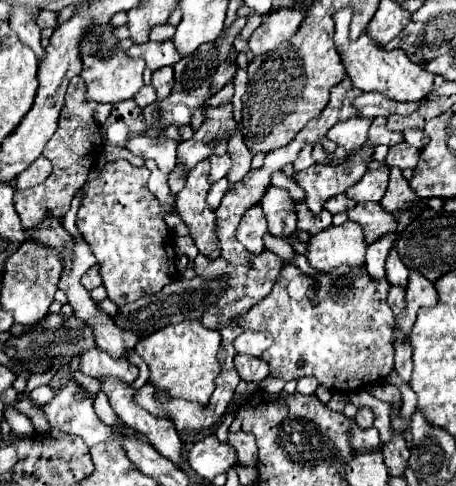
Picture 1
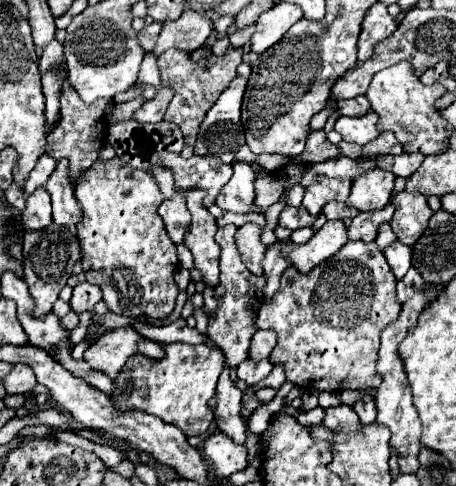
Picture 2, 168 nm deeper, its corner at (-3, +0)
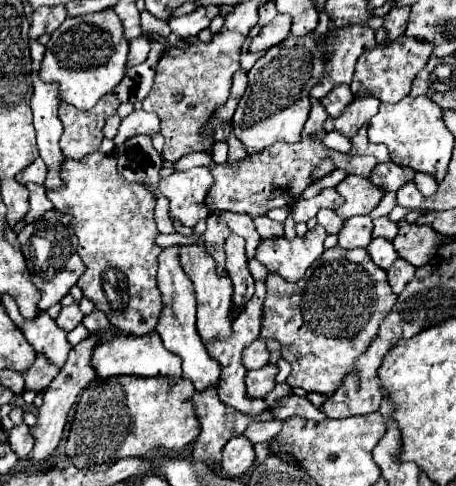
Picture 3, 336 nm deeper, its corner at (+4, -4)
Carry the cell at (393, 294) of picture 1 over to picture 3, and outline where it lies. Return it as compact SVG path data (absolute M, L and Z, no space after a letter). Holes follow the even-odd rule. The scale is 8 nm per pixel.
M401 258L387 270L393 294L399 296L403 292L405 284L409 284L409 280L413 280L413 272L415 272L415 266L409 266L409 262L405 262Z

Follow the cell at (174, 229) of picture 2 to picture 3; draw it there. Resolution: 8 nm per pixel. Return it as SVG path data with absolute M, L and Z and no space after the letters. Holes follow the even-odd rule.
M169 246L163 248L159 254L159 288L165 300L165 312L155 330L161 336L165 348L183 360L183 376L193 380L197 392L203 392L207 388L217 388L221 378L221 364L207 354L207 350L203 348L203 340L195 328L195 292L191 280L181 270L177 252L179 246Z

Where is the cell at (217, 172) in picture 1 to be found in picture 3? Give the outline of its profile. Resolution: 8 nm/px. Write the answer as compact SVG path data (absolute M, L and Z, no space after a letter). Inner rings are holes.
M199 166L185 172L173 172L167 178L161 180L161 194L169 200L169 212L185 226L195 226L201 218L209 216L209 210L205 208L205 196L209 192L209 186L213 184L213 174L209 168Z

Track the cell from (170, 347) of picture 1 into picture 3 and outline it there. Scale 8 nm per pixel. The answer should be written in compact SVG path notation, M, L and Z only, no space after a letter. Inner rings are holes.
M171 376L95 378L81 392L67 438L69 460L77 468L107 470L127 456L147 456L153 448L181 450L197 440L199 420L193 408L195 388L189 378L171 384Z

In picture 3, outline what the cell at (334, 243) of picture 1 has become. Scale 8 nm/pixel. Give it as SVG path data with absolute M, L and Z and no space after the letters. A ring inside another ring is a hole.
M317 224L303 238L263 240L257 248L255 258L265 264L271 274L279 274L289 282L297 282L307 272L307 268L325 252L325 238L325 228Z

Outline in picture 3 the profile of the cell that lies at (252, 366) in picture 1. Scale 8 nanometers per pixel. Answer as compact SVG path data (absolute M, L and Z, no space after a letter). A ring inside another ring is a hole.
M267 364L261 370L247 372L247 376L245 376L247 396L249 398L263 398L267 392L271 392L275 386L275 374L277 374L277 366L273 366L273 364Z

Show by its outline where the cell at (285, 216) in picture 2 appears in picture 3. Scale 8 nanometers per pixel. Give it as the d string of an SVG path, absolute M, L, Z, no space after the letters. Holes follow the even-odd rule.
M259 216L259 218L255 218L255 226L257 226L257 232L259 232L263 238L283 236L283 228L285 228L283 222L275 222L275 220L271 220L269 216Z

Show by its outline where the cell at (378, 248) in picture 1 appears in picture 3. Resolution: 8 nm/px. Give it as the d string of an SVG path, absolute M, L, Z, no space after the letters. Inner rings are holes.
M387 216L373 220L373 224L375 224L375 228L373 228L373 238L379 238L379 236L385 238L385 240L393 240L393 238L395 238L395 234L397 234L397 224L391 222Z

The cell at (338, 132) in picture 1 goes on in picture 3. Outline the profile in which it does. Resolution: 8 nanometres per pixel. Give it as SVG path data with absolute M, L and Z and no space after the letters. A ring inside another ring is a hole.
M369 96L369 98L355 98L351 106L345 108L345 112L333 120L335 130L347 138L353 138L357 130L369 122L379 110L379 100Z

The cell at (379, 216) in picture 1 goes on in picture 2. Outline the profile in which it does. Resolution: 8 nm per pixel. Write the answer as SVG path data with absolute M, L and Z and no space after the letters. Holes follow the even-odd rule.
M388 204L384 206L382 210L376 210L376 212L360 212L350 228L348 228L348 238L350 240L362 240L362 242L372 242L376 238L376 232L378 232L378 226L382 222L390 222L394 215L394 206Z

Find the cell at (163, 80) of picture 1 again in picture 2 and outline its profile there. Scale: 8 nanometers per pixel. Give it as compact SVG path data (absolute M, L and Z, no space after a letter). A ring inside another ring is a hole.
M160 86L158 94L156 94L152 100L144 102L142 108L138 108L138 110L134 112L132 118L134 118L134 120L140 120L140 122L144 122L144 124L158 124L158 122L162 122L170 98L172 98L172 88Z

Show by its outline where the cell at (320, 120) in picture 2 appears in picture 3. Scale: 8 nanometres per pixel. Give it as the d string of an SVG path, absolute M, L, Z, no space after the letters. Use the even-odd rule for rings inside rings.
M349 24L343 26L339 32L333 30L333 38L327 38L327 44L333 48L329 48L327 52L329 62L325 68L325 76L311 90L311 96L317 100L327 96L339 84L351 84L355 60L377 42L373 28L363 24Z

